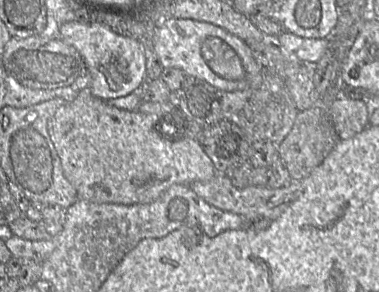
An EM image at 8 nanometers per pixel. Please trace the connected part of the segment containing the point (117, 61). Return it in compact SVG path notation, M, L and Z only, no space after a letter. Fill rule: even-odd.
M70 21L61 25L60 39L75 47L91 73L91 93L101 100L125 97L138 92L145 82L146 57L142 44L131 37L114 32L100 22Z

